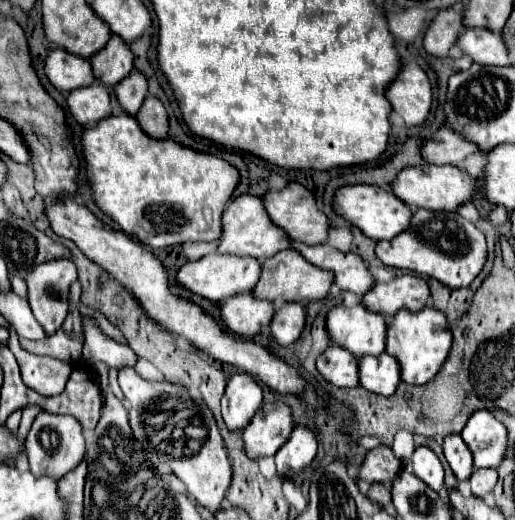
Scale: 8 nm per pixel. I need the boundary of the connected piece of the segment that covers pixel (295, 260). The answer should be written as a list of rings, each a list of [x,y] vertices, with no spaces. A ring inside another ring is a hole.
[[[283,249],[277,255],[273,255],[271,259],[265,259],[261,265],[261,277],[257,281],[257,285],[253,287],[253,297],[257,299],[267,299],[267,301],[277,301],[277,299],[285,299],[289,303],[309,303],[309,301],[319,301],[329,293],[331,287],[331,277],[329,273],[325,273],[323,269],[317,269],[315,265],[309,265],[309,261],[305,261],[301,257],[301,253],[297,253],[295,249]]]

